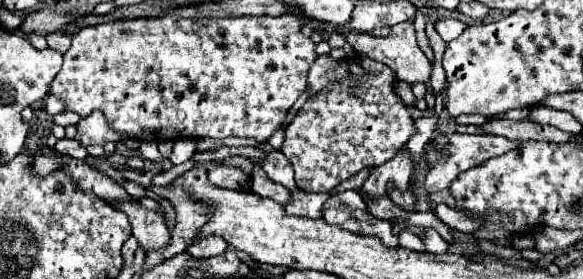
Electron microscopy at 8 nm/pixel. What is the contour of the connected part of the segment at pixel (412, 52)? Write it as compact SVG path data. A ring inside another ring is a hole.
M412 19L394 25L390 29L390 35L386 35L386 37L374 37L374 35L362 33L362 31L346 31L346 41L352 43L356 53L368 55L370 59L376 59L376 61L388 65L390 69L394 69L398 79L402 79L402 81L412 83L412 85L414 83L424 83L424 85L430 83L432 63L428 61L424 51L416 45L416 31L414 31L414 21Z

